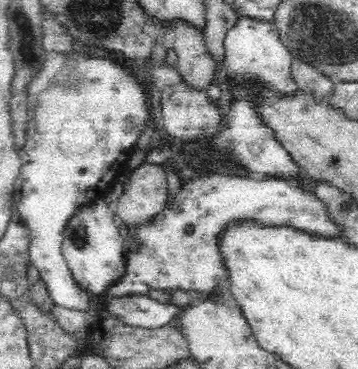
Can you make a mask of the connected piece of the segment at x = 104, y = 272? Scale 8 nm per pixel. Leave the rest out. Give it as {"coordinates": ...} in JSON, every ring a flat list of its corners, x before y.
{"coordinates":[[99,198,93,203,80,207,67,222,62,254,65,256,73,279,85,291,91,293,93,299,98,299,107,294,111,284,123,277,128,256,127,247,128,244,119,234,116,212,109,209,103,198]]}

